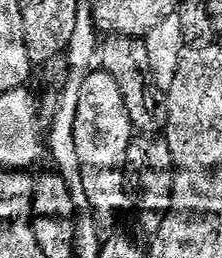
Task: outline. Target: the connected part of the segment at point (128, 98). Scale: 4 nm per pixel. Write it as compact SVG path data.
M109 36L106 41L99 48L99 68L115 78L119 94L123 94L127 118L138 133L147 136L164 133L169 121L169 101L167 93L155 82L155 74L151 74L151 57L147 55L144 39L135 36Z

